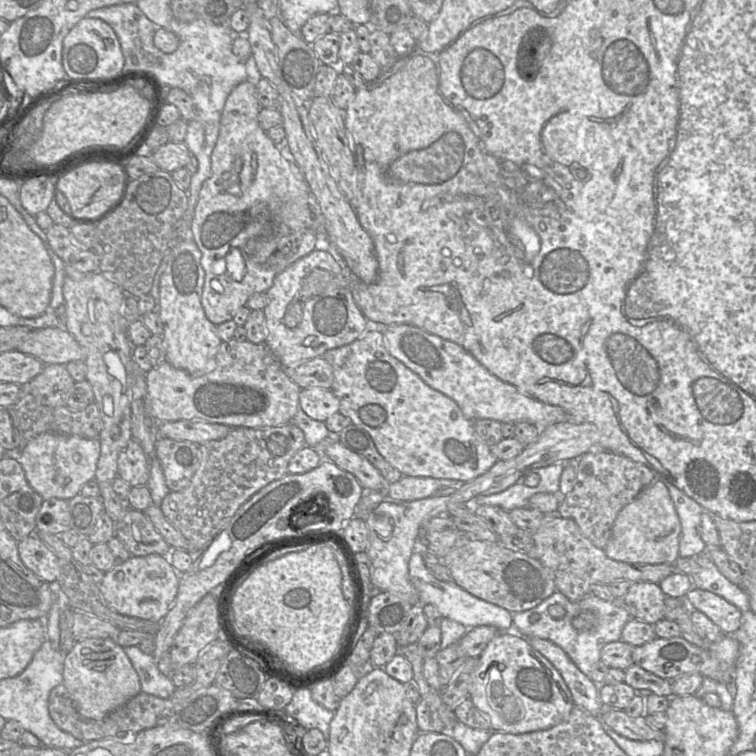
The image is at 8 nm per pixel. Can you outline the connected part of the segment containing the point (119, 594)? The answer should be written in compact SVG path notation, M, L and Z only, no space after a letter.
M130 556L124 563L105 572L98 586L107 604L118 613L160 623L176 599L179 573L168 556Z

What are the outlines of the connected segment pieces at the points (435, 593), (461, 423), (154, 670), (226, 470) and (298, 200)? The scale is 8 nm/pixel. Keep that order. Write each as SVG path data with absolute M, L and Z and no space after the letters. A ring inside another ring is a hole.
M414 551L409 559L408 574L418 593L419 604L417 605L424 607L426 604L433 604L443 617L459 622L466 628L487 625L495 627L499 632L512 631L512 613L500 606L471 595L454 581L444 582L436 579L424 565L419 551Z
M366 331L351 344L330 349L322 357L333 369L331 391L339 399L339 413L367 431L378 452L403 476L469 482L486 473L498 461L490 447L476 434L473 421L464 416L452 399L428 386L394 358L388 352L381 333Z
M128 646L123 649L139 676L141 692L162 699L170 698L176 687L170 676L160 672L153 655L142 652L138 646Z
M292 423L270 428L235 428L223 439L200 445L201 461L191 483L181 491L170 491L160 508L168 521L190 543L191 554L203 553L229 524L238 509L255 493L269 483L288 474L288 465L293 456L305 446L302 430Z
M249 80L238 84L227 97L218 140L211 155L211 176L202 185L190 227L192 238L202 254L200 262L205 272L201 304L207 319L216 326L232 320L252 295L266 293L280 272L315 249L315 231L299 221L300 211L310 204L308 183L298 165L284 159L260 127L258 114L261 109L256 86ZM252 238L278 241L279 251L266 263L258 264L245 251L246 243ZM231 248L240 249L246 263L246 274L241 281L233 281L227 271L226 255Z

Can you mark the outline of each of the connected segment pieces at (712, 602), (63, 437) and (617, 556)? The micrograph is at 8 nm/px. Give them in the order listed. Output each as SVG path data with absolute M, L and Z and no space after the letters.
M692 587L685 600L691 610L705 614L723 634L732 634L741 626L741 611L717 594Z
M45 432L32 438L21 452L21 464L29 485L44 500L58 498L69 500L80 494L84 484L95 478L100 456L98 438Z
M655 480L623 507L603 548L612 560L630 564L673 564L679 557L681 524L668 488Z

